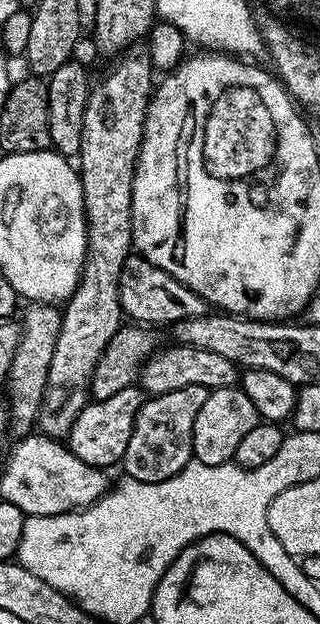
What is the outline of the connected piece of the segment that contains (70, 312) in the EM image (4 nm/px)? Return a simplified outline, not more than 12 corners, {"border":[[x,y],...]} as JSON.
{"border":[[146,46],[94,80],[77,170],[87,259],[62,308],[37,427],[66,440],[124,326]]}

